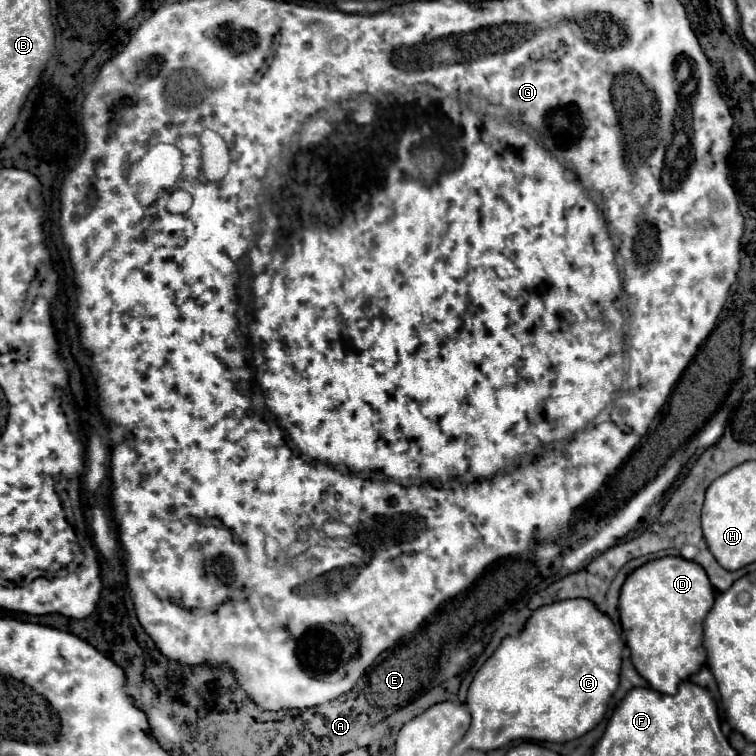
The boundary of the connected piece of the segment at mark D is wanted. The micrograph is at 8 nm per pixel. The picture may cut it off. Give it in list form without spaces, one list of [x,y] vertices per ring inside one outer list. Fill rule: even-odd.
[[[662,557],[638,567],[622,585],[620,593],[620,621],[626,645],[632,651],[632,663],[636,671],[658,693],[676,693],[678,683],[686,681],[692,673],[706,665],[706,651],[702,647],[702,623],[714,603],[714,587],[708,581],[706,571],[682,557]]]

